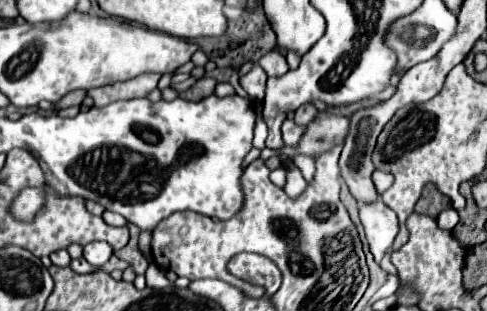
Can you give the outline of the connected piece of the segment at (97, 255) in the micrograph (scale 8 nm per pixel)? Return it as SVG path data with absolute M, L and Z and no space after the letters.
M90 242L84 246L84 258L94 266L106 264L110 256L112 256L112 246L106 242Z

